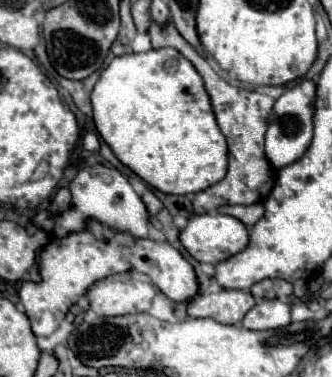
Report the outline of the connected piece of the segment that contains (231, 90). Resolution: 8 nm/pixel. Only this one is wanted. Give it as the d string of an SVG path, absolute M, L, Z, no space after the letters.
M152 24L150 26L150 38L152 38L152 48L164 48L164 46L176 48L184 58L188 58L192 62L192 66L198 70L198 74L202 76L202 80L206 84L218 126L220 126L220 130L228 142L228 152L230 152L228 154L228 174L224 180L216 182L214 186L194 194L194 200L192 200L194 212L196 214L208 214L208 212L214 212L222 204L258 204L258 202L264 202L268 198L272 186L274 186L274 180L276 180L276 170L272 168L272 164L268 162L268 158L264 154L264 134L268 128L268 116L272 112L274 98L228 84L212 68L212 64L206 58L202 58L196 50L192 50L192 46L188 46L188 42L184 42L184 38L180 38L174 24L168 24L166 28Z

